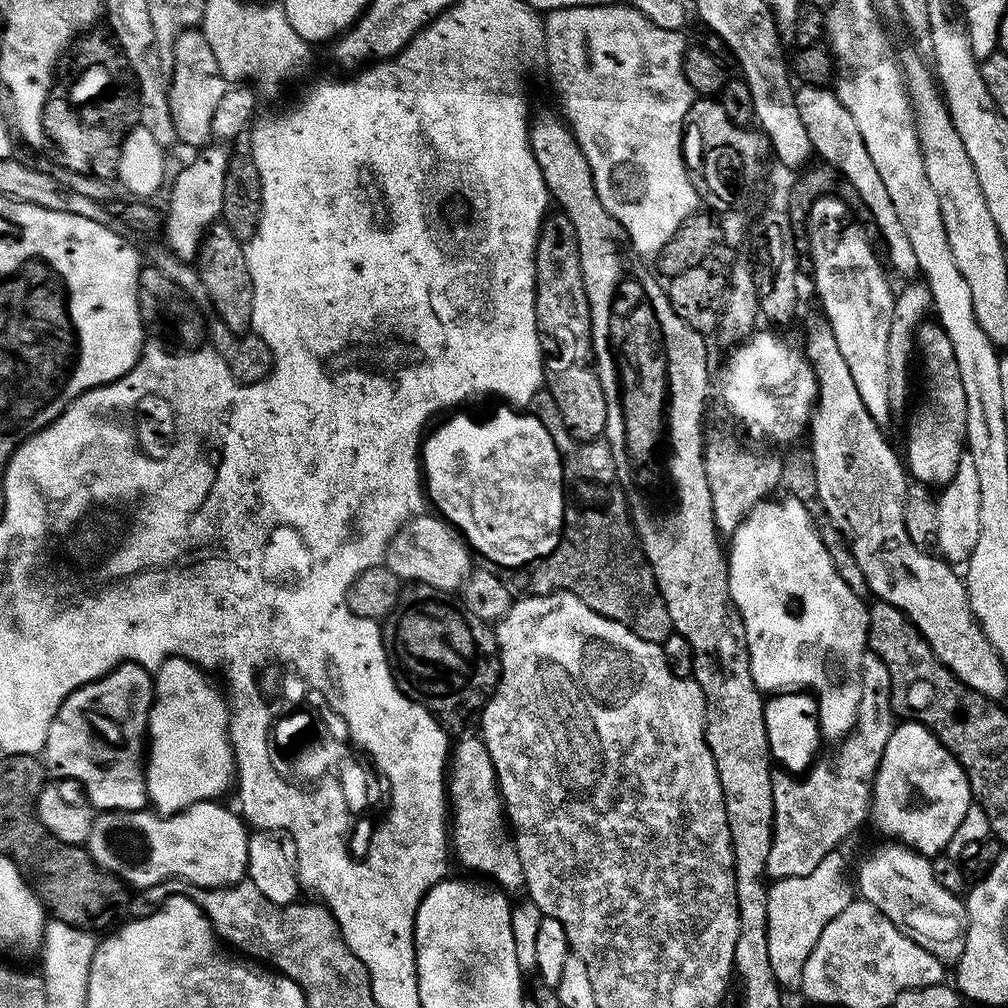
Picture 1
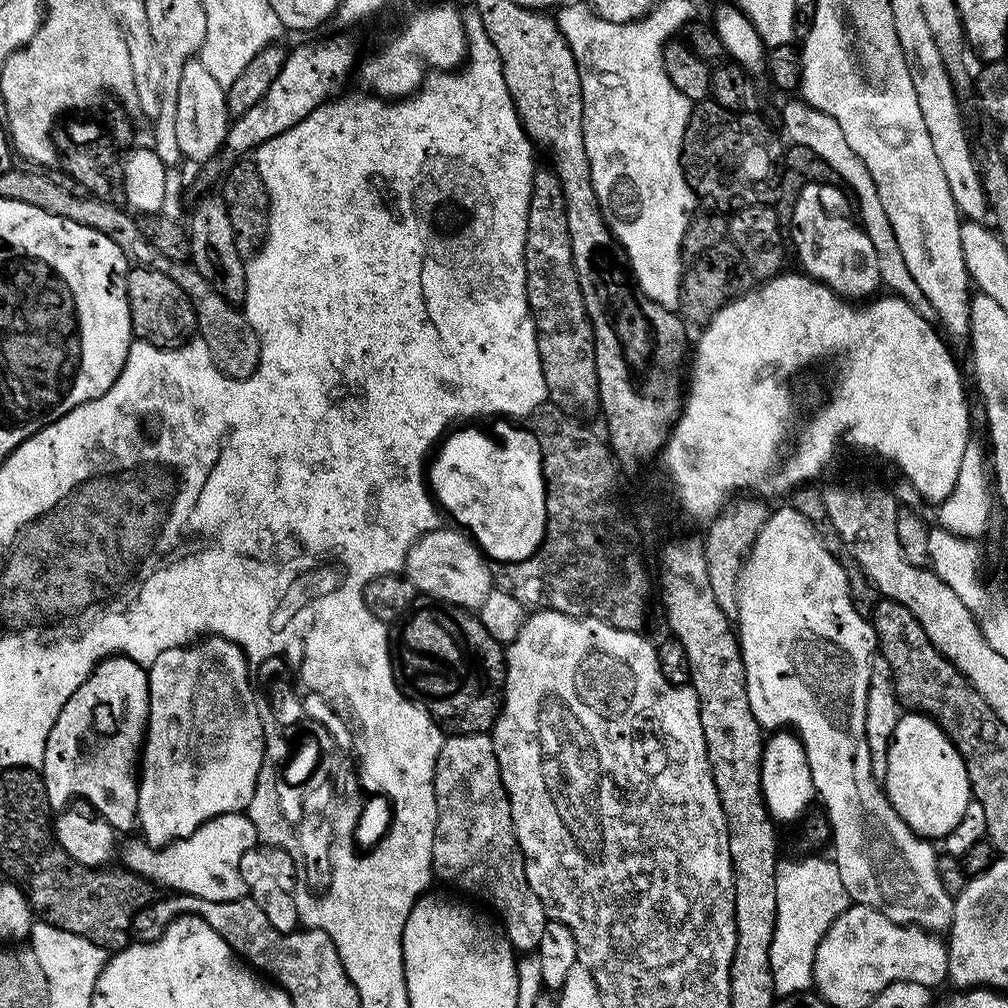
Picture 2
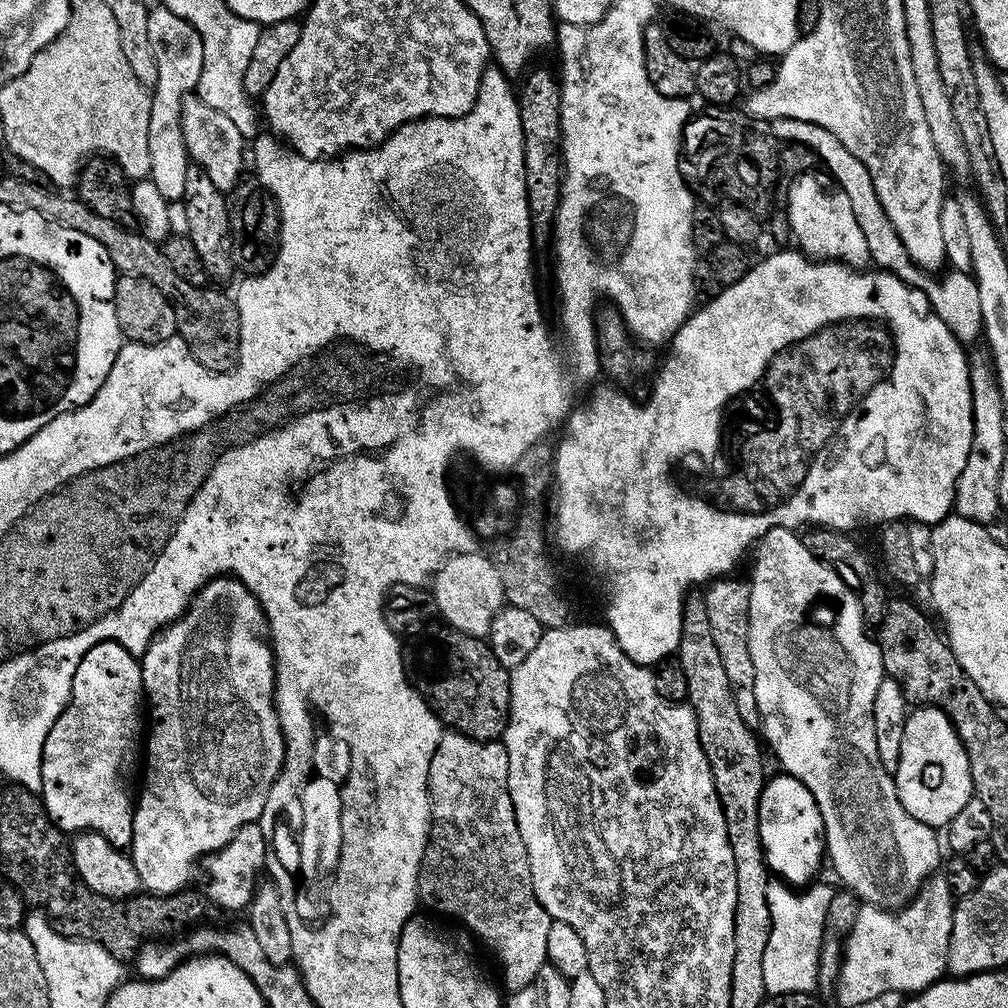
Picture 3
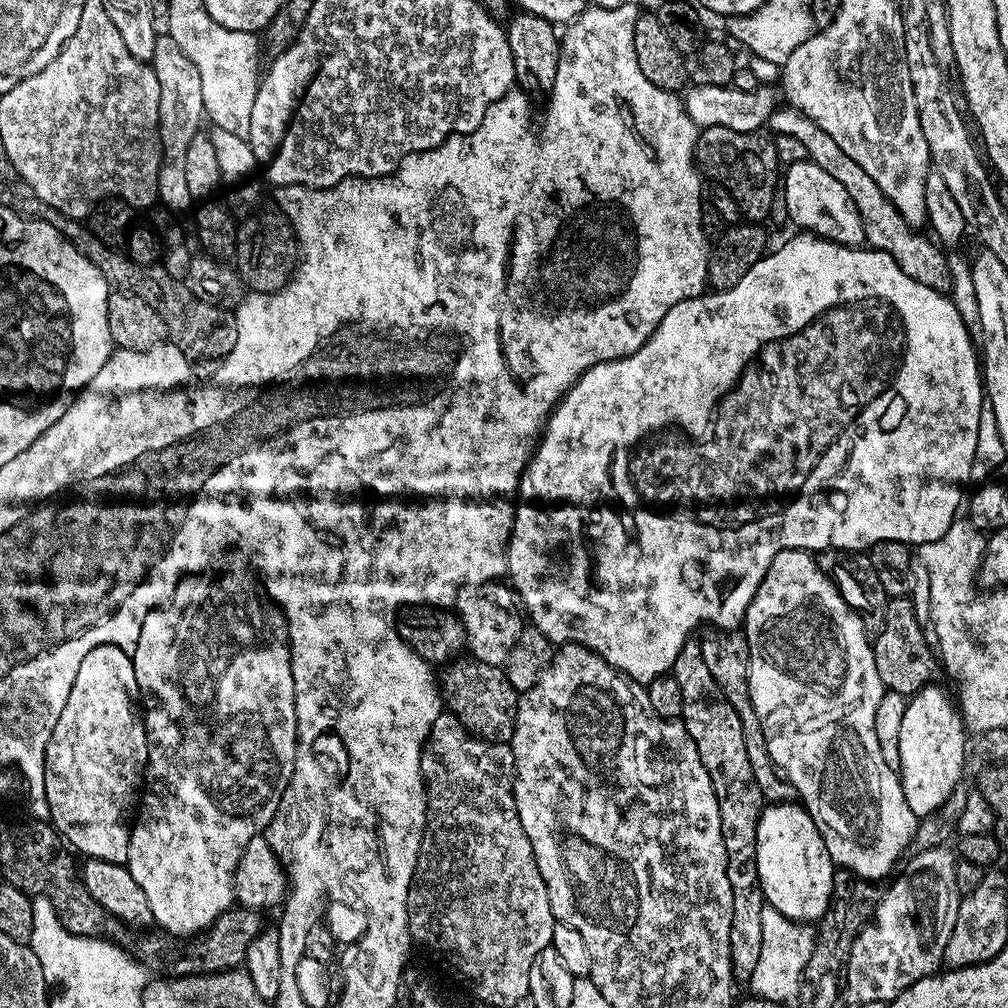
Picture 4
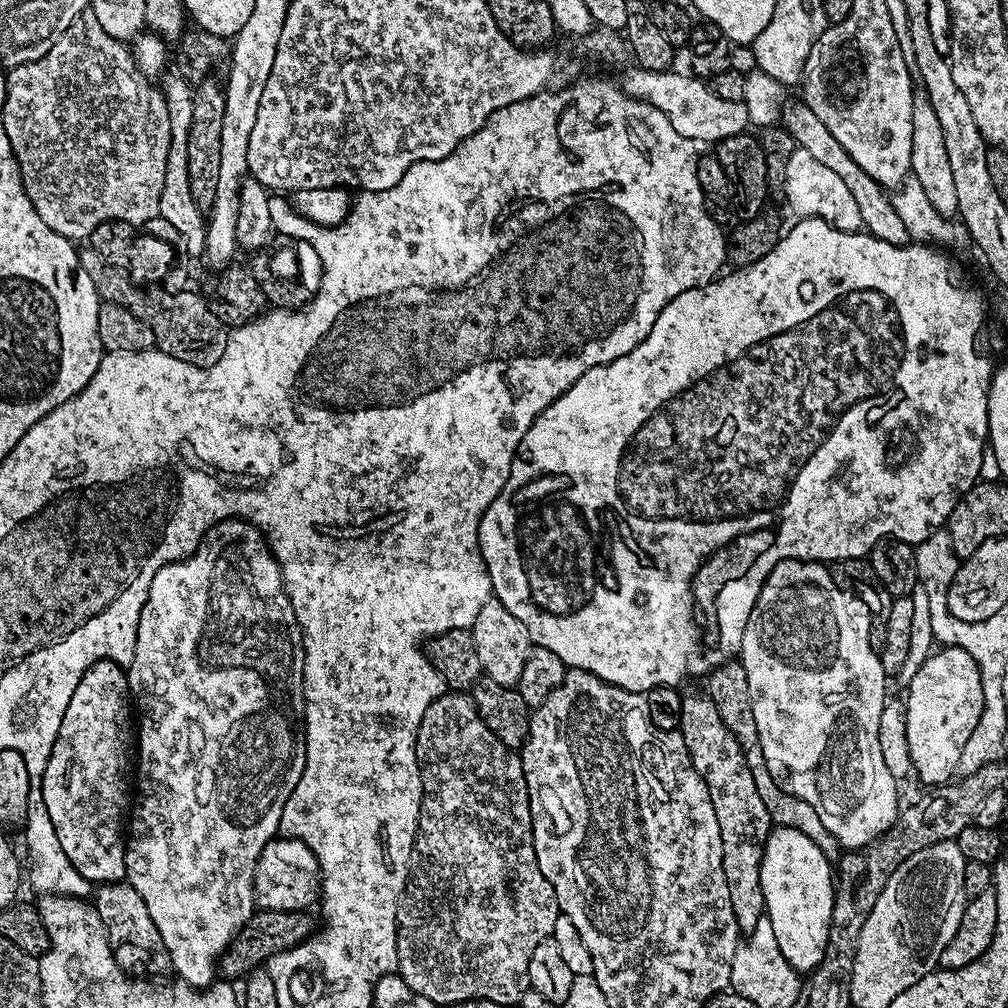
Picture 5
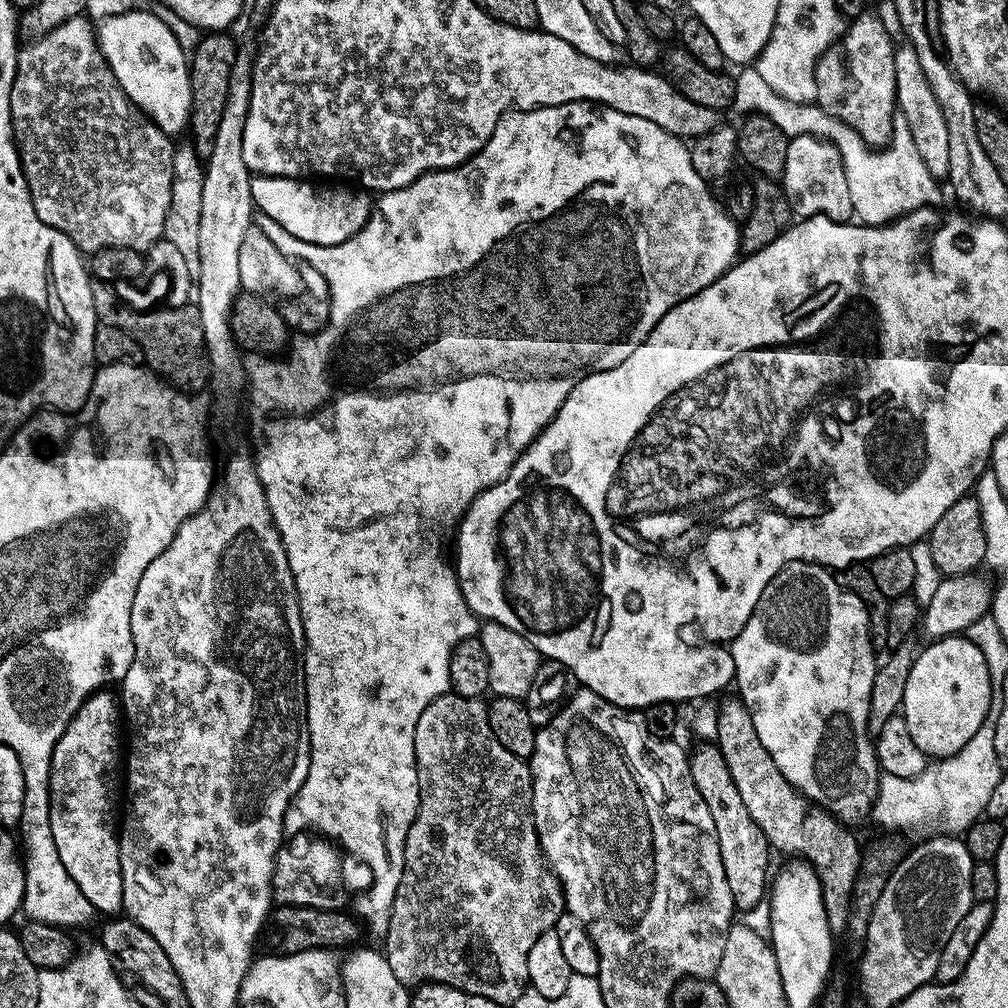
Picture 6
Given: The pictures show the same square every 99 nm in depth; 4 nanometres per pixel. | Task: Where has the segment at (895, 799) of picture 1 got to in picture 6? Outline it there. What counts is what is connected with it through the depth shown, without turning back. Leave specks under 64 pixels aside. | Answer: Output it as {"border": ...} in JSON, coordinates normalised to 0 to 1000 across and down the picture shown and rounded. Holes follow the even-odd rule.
{"border":[[[959,630],[934,631],[926,634],[922,643],[912,645],[905,658],[902,673],[899,676],[898,690],[895,699],[895,709],[903,724],[903,732],[907,732],[907,740],[921,752],[936,752],[944,750],[966,728],[970,728],[970,720],[980,707],[984,695],[984,674],[978,665],[978,653],[974,653],[974,645],[962,637]]]}

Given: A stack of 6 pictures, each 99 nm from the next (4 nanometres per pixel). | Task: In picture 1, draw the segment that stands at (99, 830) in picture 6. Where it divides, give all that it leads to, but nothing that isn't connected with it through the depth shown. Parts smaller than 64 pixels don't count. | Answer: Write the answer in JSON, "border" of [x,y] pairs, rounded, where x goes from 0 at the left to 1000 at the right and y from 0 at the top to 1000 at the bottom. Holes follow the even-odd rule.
{"border":[[[124,657],[114,663],[111,664],[111,666],[104,669],[104,671],[99,672],[97,675],[92,675],[90,679],[83,679],[80,683],[76,683],[74,687],[69,688],[65,693],[63,693],[63,697],[60,699],[60,702],[58,705],[56,705],[56,710],[54,713],[52,713],[52,718],[48,722],[48,731],[46,732],[46,736],[44,737],[44,745],[43,749],[45,751],[48,750],[47,757],[50,759],[52,757],[52,762],[54,765],[57,766],[60,770],[68,770],[71,774],[76,774],[77,777],[80,778],[81,781],[83,781],[83,786],[87,791],[85,791],[86,797],[90,799],[92,803],[95,804],[118,804],[121,806],[137,806],[140,805],[148,797],[147,792],[147,781],[145,780],[145,776],[143,775],[143,763],[145,761],[144,754],[145,754],[145,727],[147,724],[147,703],[151,700],[151,695],[153,693],[153,675],[150,670],[144,664],[140,663],[137,659],[132,659],[130,657]]]}

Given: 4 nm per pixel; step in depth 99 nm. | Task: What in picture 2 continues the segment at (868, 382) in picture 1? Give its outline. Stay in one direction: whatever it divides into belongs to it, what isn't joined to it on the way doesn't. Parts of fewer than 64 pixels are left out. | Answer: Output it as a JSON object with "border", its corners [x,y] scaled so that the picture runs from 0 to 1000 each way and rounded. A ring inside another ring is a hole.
{"border":[[[817,182],[800,184],[788,200],[784,219],[785,245],[786,242],[790,245],[793,265],[806,277],[818,282],[830,294],[846,300],[864,295],[874,285],[867,244],[853,225],[853,219],[847,213],[846,199],[836,186]]]}

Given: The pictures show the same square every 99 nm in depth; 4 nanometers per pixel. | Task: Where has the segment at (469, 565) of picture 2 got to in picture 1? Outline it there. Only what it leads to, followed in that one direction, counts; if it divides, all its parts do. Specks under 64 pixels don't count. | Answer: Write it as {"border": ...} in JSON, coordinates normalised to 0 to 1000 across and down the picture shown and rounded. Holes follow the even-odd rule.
{"border":[[[414,510],[402,519],[401,523],[389,533],[383,549],[383,563],[398,576],[414,575],[414,580],[429,585],[452,583],[461,578],[465,570],[464,548],[466,544],[454,531],[452,524],[436,511]]]}

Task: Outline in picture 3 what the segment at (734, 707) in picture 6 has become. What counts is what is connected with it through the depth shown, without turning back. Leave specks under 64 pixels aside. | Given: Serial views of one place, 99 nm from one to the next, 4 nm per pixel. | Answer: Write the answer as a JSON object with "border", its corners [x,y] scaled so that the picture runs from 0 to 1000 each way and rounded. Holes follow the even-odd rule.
{"border":[[[723,569],[715,574],[705,576],[697,584],[696,590],[700,601],[700,613],[704,617],[704,629],[708,629],[708,641],[712,641],[712,653],[716,653],[716,661],[720,665],[720,673],[724,673],[724,685],[728,688],[728,696],[732,700],[732,708],[736,708],[736,716],[747,724],[755,721],[756,715],[752,696],[748,692],[748,657],[744,653],[744,585],[745,578],[741,574],[733,575],[733,570]]]}

